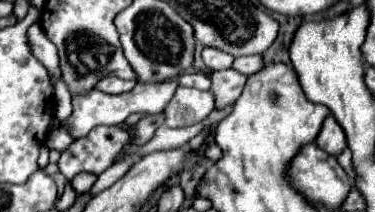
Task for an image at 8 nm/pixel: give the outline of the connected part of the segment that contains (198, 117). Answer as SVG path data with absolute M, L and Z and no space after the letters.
M178 86L174 98L164 108L166 112L166 126L182 128L192 126L208 118L214 110L214 96L212 92L202 92L196 88Z

